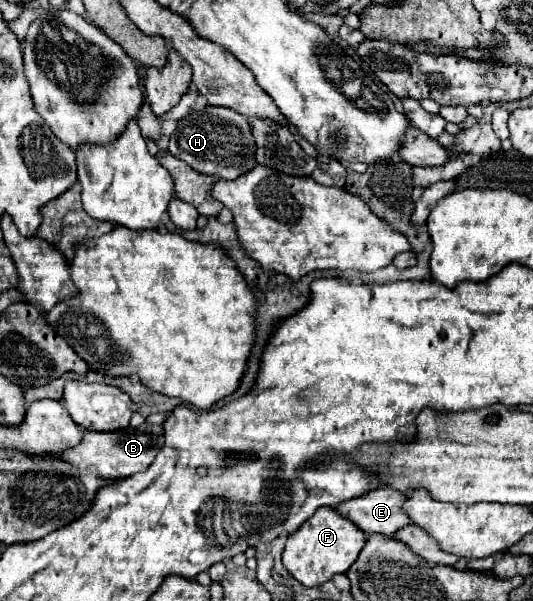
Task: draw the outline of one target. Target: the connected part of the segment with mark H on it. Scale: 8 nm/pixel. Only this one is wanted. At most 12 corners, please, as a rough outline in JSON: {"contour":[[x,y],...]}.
{"contour":[[222,106],[184,116],[168,150],[234,180],[256,164],[248,118]]}

